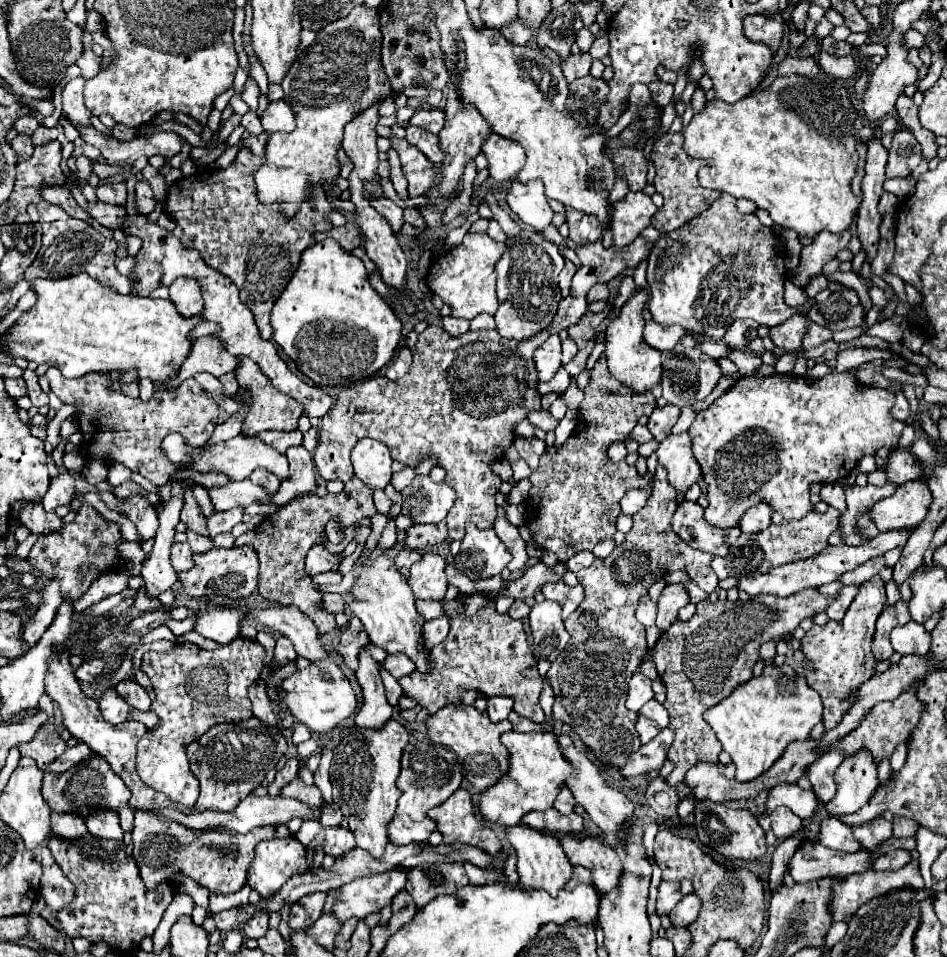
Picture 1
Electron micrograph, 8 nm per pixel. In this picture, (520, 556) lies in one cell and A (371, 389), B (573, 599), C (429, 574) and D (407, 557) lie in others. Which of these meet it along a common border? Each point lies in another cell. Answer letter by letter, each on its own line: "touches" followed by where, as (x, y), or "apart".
A: touches (495, 516)
B: apart
C: apart
D: apart

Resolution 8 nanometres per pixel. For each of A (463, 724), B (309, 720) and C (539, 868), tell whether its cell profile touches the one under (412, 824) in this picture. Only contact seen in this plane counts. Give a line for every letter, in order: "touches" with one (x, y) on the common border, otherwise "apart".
A: touches (449, 749)
B: apart
C: apart

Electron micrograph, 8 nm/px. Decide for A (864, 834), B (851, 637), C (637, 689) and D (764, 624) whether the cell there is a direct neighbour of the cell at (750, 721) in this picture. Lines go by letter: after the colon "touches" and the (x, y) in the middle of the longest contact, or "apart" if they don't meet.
A: apart
B: touches (817, 693)
C: apart
D: touches (718, 703)

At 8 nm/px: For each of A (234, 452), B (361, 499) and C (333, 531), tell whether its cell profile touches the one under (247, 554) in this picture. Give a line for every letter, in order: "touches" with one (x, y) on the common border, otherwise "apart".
A: apart
B: touches (258, 560)
C: apart

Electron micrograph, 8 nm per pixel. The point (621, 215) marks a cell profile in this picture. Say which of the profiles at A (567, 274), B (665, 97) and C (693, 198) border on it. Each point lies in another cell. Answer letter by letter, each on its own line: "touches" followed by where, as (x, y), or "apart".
A: apart
B: apart
C: touches (653, 216)

